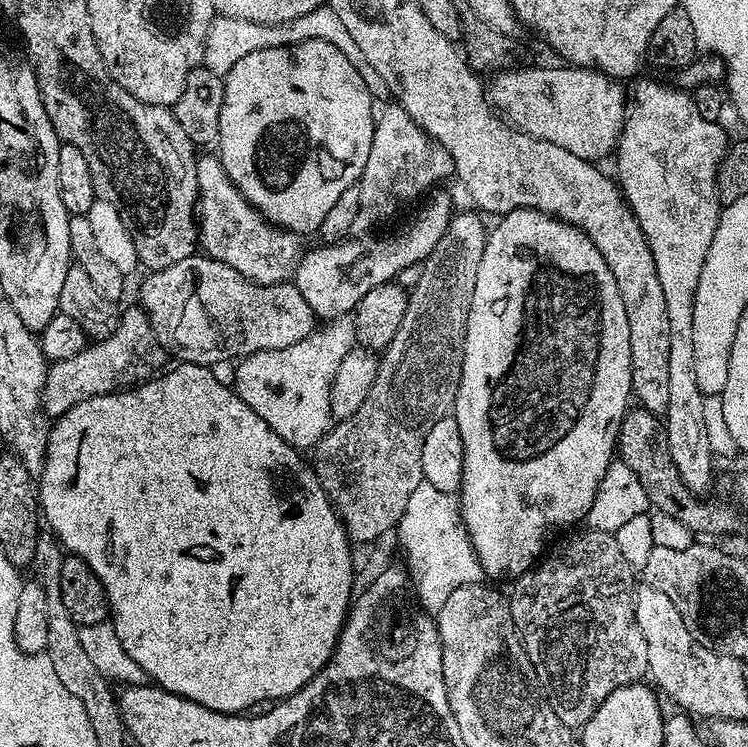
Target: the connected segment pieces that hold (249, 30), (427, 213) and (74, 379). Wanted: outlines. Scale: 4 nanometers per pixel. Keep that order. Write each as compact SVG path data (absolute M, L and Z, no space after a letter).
M327 6L310 10L285 24L259 24L256 20L247 20L241 16L218 14L212 20L210 30L206 34L203 67L214 70L214 74L225 77L241 58L246 58L246 54L252 54L254 50L289 48L298 42L306 42L307 40L322 40L338 46L338 50L342 50L342 54L346 54L346 58L350 58L350 62L354 62L354 66L366 82L366 90L370 90L372 97L377 101L389 99L388 83L378 75L374 66L368 64L366 54L362 54L362 50L358 48L354 38L350 36L350 30L346 30L342 18L334 9Z
M436 196L401 232L392 232L389 236L372 236L373 234L364 234L355 240L349 238L341 240L338 244L324 244L316 248L313 252L305 251L301 255L299 264L294 269L294 283L296 289L306 298L306 302L310 302L312 311L316 313L321 321L329 322L335 320L338 316L346 316L356 311L356 304L362 298L366 298L366 294L370 294L370 290L374 290L374 286L382 286L389 282L395 281L399 272L404 272L407 268L415 269L424 263L424 259L434 250L434 246L438 246L438 242L442 238L442 234L446 234L448 223L454 215L454 207L452 208L452 200L448 196Z
M139 306L128 309L125 307L114 334L110 334L105 340L92 342L89 348L88 345L81 347L74 358L49 363L42 397L44 414L55 418L90 396L151 380L165 367L164 356L166 357L166 349L156 335L147 312Z

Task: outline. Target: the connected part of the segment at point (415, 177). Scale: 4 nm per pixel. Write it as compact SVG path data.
M392 102L388 106L384 113L376 116L370 158L366 158L366 166L358 181L358 218L354 218L354 229L360 234L367 233L371 224L390 219L399 208L418 199L431 184L451 177L456 170L448 151L429 136L401 104Z

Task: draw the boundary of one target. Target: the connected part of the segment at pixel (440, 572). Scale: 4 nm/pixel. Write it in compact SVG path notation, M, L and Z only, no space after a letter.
M425 480L410 494L410 502L406 502L406 510L398 525L400 532L400 548L404 551L403 567L406 569L414 589L415 599L420 601L420 607L429 614L438 614L442 606L446 606L446 598L458 590L458 586L469 583L473 579L472 567L477 567L476 554L468 531L464 529L464 519L460 516L460 502L453 493L437 490Z

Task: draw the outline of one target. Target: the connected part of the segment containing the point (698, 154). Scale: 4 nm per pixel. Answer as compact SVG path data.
M639 80L635 81L636 113L633 116L631 113L616 145L614 176L650 246L658 270L658 282L662 282L662 295L666 298L666 322L670 322L670 395L662 420L666 425L668 452L688 489L702 494L712 480L714 453L706 430L706 396L700 392L694 372L694 298L714 230L720 221L722 201L718 198L716 175L730 137L719 128L721 125L717 121L698 114L698 106L694 106L691 95L684 88L671 83L659 84L656 80Z

